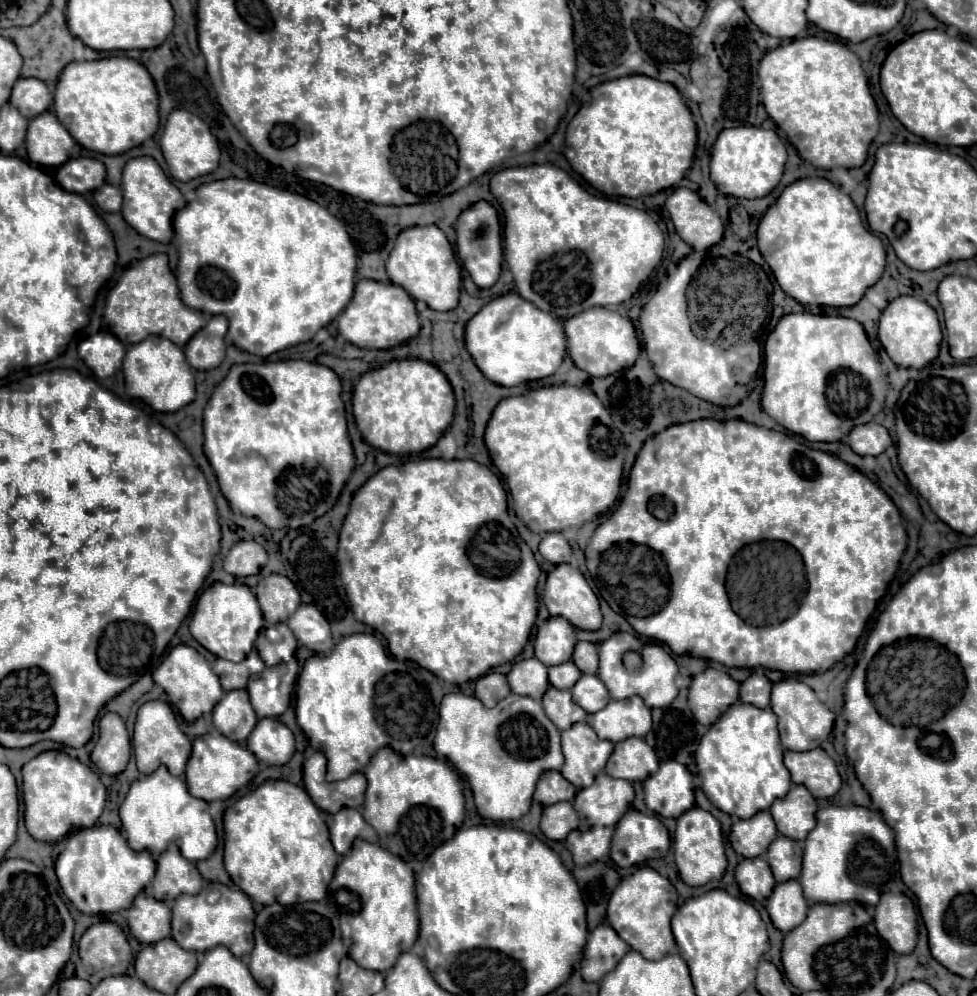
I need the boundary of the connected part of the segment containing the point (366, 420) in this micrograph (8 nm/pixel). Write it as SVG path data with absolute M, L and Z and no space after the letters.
M394 360L366 372L354 386L354 418L364 440L388 454L418 454L434 446L454 418L454 392L446 376L424 360Z

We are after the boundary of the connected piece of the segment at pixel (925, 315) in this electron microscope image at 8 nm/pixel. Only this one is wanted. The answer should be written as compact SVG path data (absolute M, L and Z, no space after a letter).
M898 296L888 304L886 310L882 310L880 326L878 326L878 338L882 346L886 348L888 356L902 368L924 368L930 364L938 352L942 342L942 328L936 310L926 304L920 298L914 296Z

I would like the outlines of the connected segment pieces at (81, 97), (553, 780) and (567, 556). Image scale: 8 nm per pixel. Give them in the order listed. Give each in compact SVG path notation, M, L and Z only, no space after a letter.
M124 56L68 64L54 90L54 110L74 140L98 154L124 154L158 130L158 94L148 70Z
M546 772L546 776L542 776L534 792L534 800L540 802L542 806L556 804L562 800L572 800L574 796L576 788L560 772Z
M550 532L542 538L540 542L540 554L552 562L552 564L562 564L562 562L572 562L572 550L568 540L560 532Z

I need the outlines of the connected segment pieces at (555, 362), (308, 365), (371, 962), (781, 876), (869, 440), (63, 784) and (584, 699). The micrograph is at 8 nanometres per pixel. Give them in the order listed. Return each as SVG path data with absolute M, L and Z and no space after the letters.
M516 292L488 302L466 324L466 350L480 372L498 386L520 386L530 380L552 376L566 356L566 336L562 322L542 312Z
M267 360L230 368L204 408L204 454L234 512L252 516L268 528L302 528L336 504L356 466L340 392L340 378L330 368L306 360Z
M356 840L352 852L346 854L338 864L330 888L358 894L362 906L358 913L342 913L339 916L341 933L351 934L352 946L346 957L368 970L390 970L398 954L410 950L418 938L418 910L412 868L400 856L394 856L378 844Z
M778 836L778 840L770 844L766 852L766 860L778 884L786 880L794 880L802 872L802 842L790 840L786 836Z
M876 422L854 428L848 436L848 446L860 456L878 456L892 444L888 430Z
M48 750L30 760L22 768L22 774L22 796L26 804L24 822L36 840L54 844L70 832L90 828L98 822L106 804L106 788L100 778L76 758L70 758L58 750Z
M584 674L570 692L574 696L574 702L578 706L586 708L586 712L590 712L590 714L602 710L610 702L610 694L598 676Z

